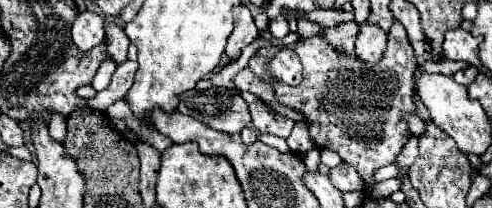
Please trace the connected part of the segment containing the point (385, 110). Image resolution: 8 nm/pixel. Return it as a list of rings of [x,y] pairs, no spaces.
[[[400,22],[392,24],[392,28],[388,32],[388,48],[386,48],[382,60],[374,62],[372,66],[368,66],[368,62],[360,62],[358,58],[348,58],[346,54],[342,54],[340,50],[330,46],[322,34],[316,34],[312,38],[300,38],[298,42],[292,44],[292,50],[300,56],[302,66],[304,66],[304,80],[298,88],[286,86],[270,76],[269,62],[277,50],[278,48],[274,48],[274,46],[258,49],[248,64],[250,70],[254,70],[260,78],[264,78],[265,82],[274,86],[276,100],[282,106],[288,106],[288,108],[304,114],[308,130],[310,130],[310,138],[318,148],[328,148],[328,150],[340,154],[340,158],[346,164],[354,166],[362,174],[364,184],[376,184],[374,170],[394,164],[404,142],[410,138],[410,130],[408,130],[408,122],[404,120],[404,114],[416,114],[412,74],[416,70],[418,60],[416,60],[414,50],[408,42],[404,26]]]

